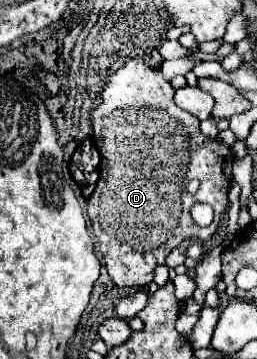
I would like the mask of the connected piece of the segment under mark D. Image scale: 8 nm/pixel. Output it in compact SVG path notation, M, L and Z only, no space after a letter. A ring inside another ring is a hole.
M47 28L33 34L33 66L17 66L17 80L27 82L35 94L45 100L53 124L57 126L61 144L65 144L65 158L77 150L77 144L91 140L101 154L101 176L95 186L95 204L91 204L91 226L99 242L99 252L105 260L107 272L117 286L145 286L153 282L153 268L163 264L167 254L183 240L207 242L225 212L231 184L231 148L219 140L205 138L199 130L199 120L191 118L185 110L175 106L175 90L161 72L151 66L149 58L137 58L137 62L125 62L121 68L113 66L81 66L71 54L47 54ZM197 178L201 182L195 194L187 192L187 182ZM199 202L207 202L215 208L215 220L211 226L197 226L191 220L191 208Z

